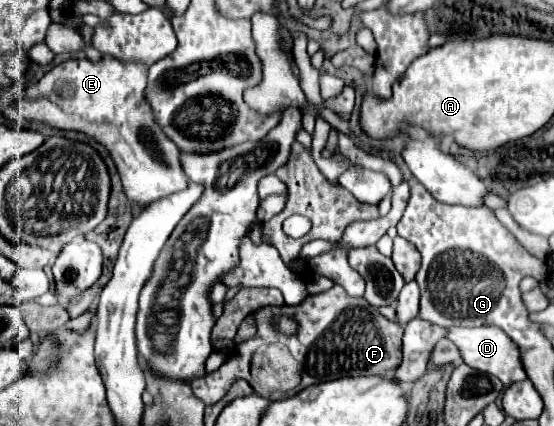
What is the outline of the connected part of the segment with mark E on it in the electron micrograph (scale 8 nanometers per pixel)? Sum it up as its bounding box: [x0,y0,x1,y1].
[18,55,188,211]

